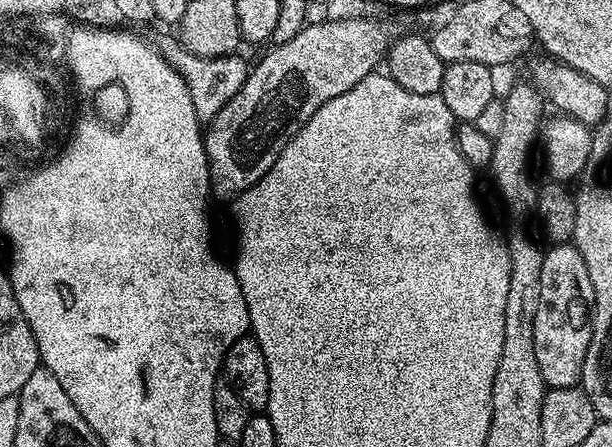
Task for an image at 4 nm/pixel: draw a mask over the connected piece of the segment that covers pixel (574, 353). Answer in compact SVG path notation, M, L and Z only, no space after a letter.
M557 242L546 251L543 258L543 275L539 278L539 310L535 310L535 358L539 362L539 374L543 374L546 389L575 388L581 383L583 358L587 358L587 346L591 346L593 322L593 287L587 274L587 262L579 254L576 244Z

